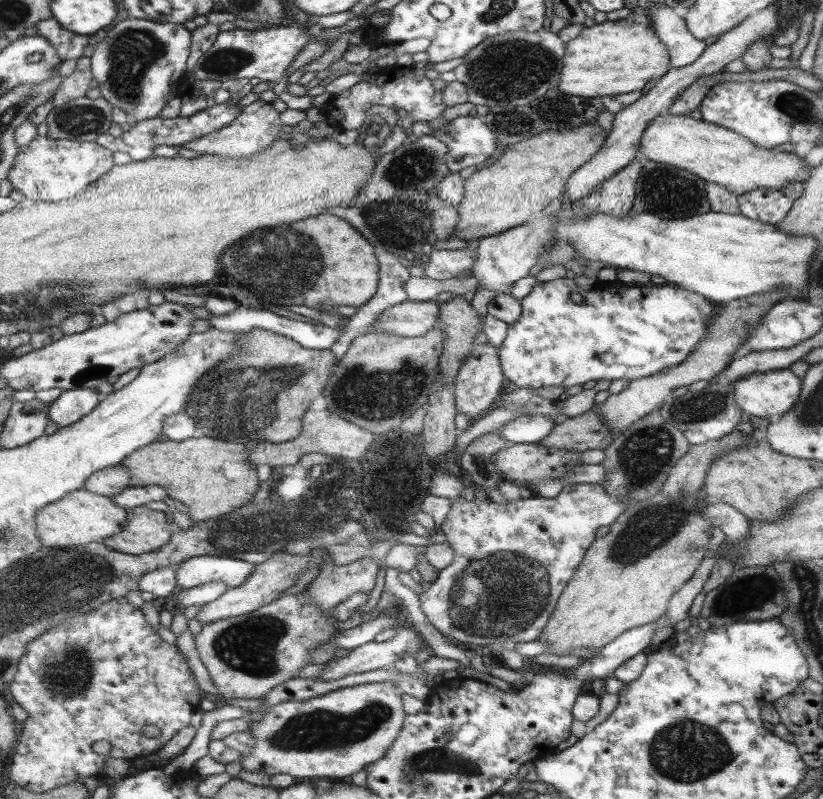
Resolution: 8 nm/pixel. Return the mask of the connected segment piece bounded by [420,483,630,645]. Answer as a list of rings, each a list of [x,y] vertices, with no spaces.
[[[567,484],[553,498],[541,498],[540,496],[530,496],[528,498],[520,498],[507,501],[504,503],[494,503],[492,501],[481,501],[477,498],[474,501],[467,501],[465,498],[453,498],[454,503],[451,512],[442,524],[442,532],[446,536],[446,541],[455,549],[456,559],[451,566],[440,570],[437,579],[432,582],[431,586],[420,594],[422,604],[422,612],[427,620],[436,629],[442,633],[448,641],[451,639],[459,642],[467,642],[467,644],[481,644],[481,638],[491,638],[491,640],[501,640],[501,643],[514,644],[520,642],[531,642],[538,640],[543,633],[544,626],[548,624],[549,617],[555,612],[557,601],[563,593],[565,586],[571,580],[573,573],[576,572],[577,566],[584,560],[587,546],[593,542],[593,532],[599,526],[609,526],[614,523],[617,517],[620,516],[630,505],[629,499],[618,499],[612,497],[604,490],[603,487],[597,484]]]

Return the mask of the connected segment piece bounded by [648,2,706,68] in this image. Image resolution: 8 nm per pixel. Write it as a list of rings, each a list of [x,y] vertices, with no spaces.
[[[661,2],[649,3],[648,18],[652,20],[653,30],[660,37],[660,41],[667,47],[668,58],[671,60],[673,68],[681,68],[687,66],[697,60],[706,47],[702,40],[697,40],[687,29],[687,23],[678,18],[669,6],[665,6]]]

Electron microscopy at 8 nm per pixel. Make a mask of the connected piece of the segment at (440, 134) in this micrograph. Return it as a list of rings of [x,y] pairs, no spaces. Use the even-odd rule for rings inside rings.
[[[470,114],[449,121],[449,125],[437,129],[433,136],[447,144],[450,150],[447,155],[447,164],[452,172],[457,173],[459,170],[469,168],[469,166],[477,166],[477,164],[485,162],[487,158],[493,156],[497,145],[496,138],[483,122],[482,118],[479,116],[471,117]]]

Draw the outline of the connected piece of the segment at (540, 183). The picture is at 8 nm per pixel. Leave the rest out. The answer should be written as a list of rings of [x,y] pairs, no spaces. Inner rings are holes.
[[[585,121],[567,132],[541,132],[523,142],[508,145],[497,161],[484,166],[466,179],[465,199],[457,207],[459,225],[453,236],[465,242],[471,239],[480,240],[520,226],[529,218],[544,212],[560,199],[568,178],[601,148],[606,135],[606,129]]]

